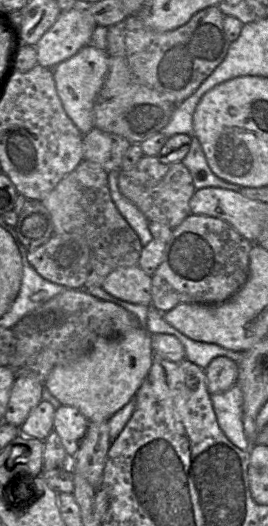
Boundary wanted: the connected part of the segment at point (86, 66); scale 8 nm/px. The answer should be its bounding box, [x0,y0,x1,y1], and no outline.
[53,43,108,135]

